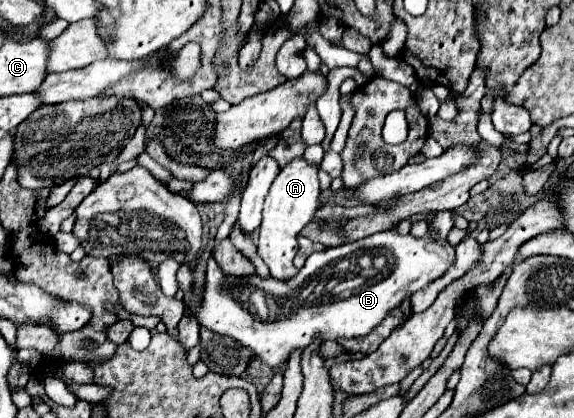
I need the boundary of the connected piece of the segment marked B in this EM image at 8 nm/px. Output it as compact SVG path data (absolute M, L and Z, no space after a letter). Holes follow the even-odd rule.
M391 231L375 233L359 241L351 241L339 247L313 253L299 269L299 273L287 281L275 281L275 279L265 281L255 275L249 279L227 277L221 273L215 259L209 257L205 295L195 317L199 325L207 327L209 331L231 337L233 341L251 349L265 365L281 367L295 349L311 345L315 337L327 341L327 339L355 339L369 335L397 305L403 303L405 297L431 285L435 279L445 275L453 263L455 263L455 251L447 241L435 241L431 237L417 239L413 235L397 235ZM363 255L369 255L373 259L371 269L359 267L359 257Z

